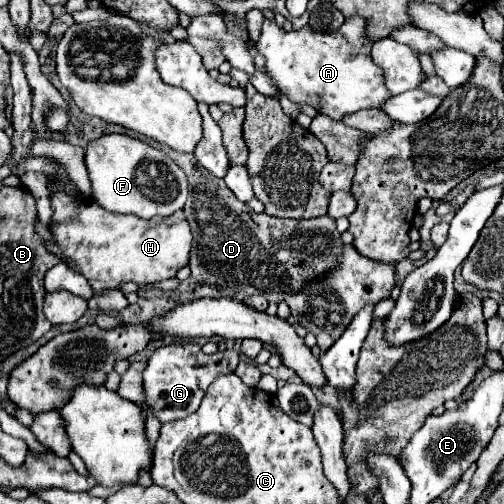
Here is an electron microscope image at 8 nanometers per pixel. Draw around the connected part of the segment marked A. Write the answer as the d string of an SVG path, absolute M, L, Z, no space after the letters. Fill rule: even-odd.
M350 16L344 20L344 24L328 34L314 32L310 26L304 26L300 30L284 32L274 20L264 20L260 28L260 38L256 42L256 50L266 58L266 72L276 82L278 90L288 96L296 104L312 106L318 114L330 116L332 120L342 120L348 114L354 114L358 110L366 108L382 108L382 104L390 98L390 92L384 84L384 72L378 64L374 64L370 50L374 40L366 34L366 20L362 16Z

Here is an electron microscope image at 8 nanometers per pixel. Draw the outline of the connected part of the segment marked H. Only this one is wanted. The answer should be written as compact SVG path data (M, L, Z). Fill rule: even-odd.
M48 174L52 180L52 240L46 242L48 252L62 258L66 264L70 264L78 274L82 274L94 294L102 294L106 290L120 290L124 282L136 282L136 284L154 284L160 280L174 278L178 268L188 264L190 246L192 246L192 232L188 228L188 222L184 220L184 212L176 212L166 218L152 218L144 220L138 216L124 216L104 210L98 202L80 198L64 188L64 182L58 180L56 174Z

